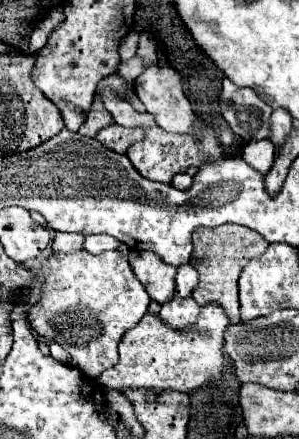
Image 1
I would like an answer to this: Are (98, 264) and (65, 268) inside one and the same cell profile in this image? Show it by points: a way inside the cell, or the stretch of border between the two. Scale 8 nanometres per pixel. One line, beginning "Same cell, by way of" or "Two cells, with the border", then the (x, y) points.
Same cell, by way of (91, 269)

